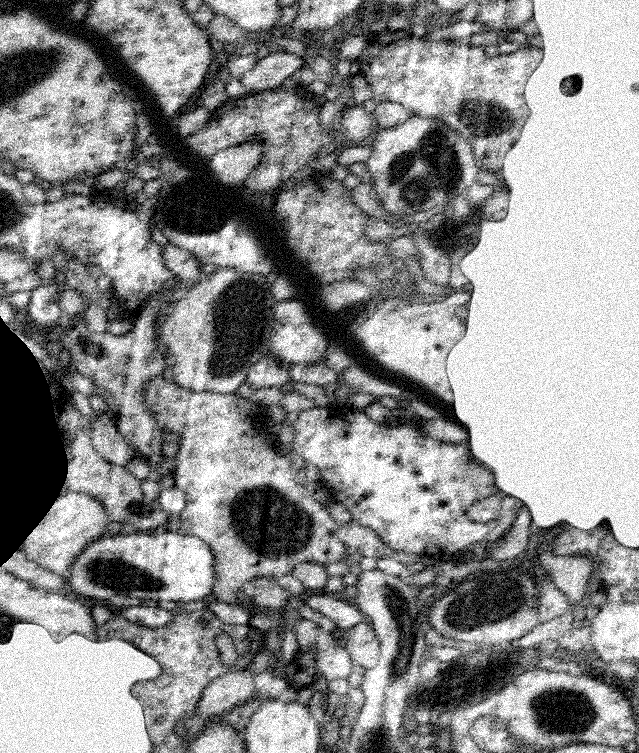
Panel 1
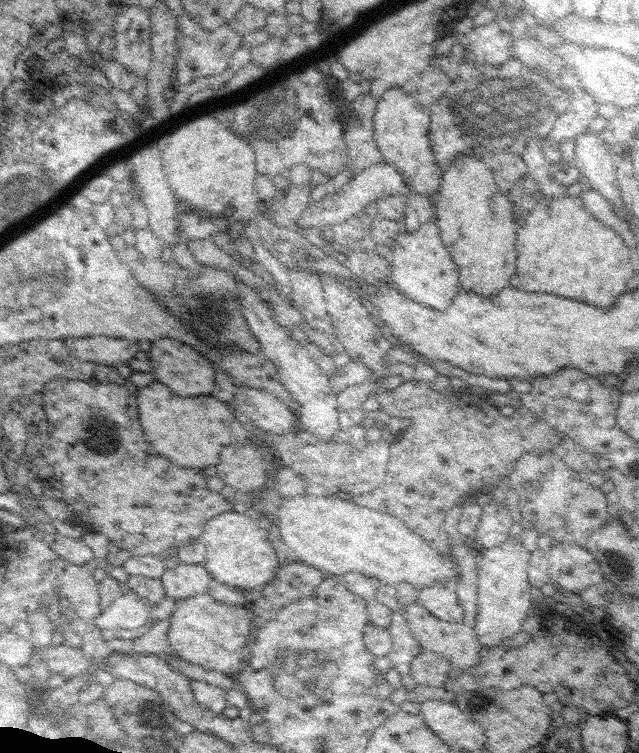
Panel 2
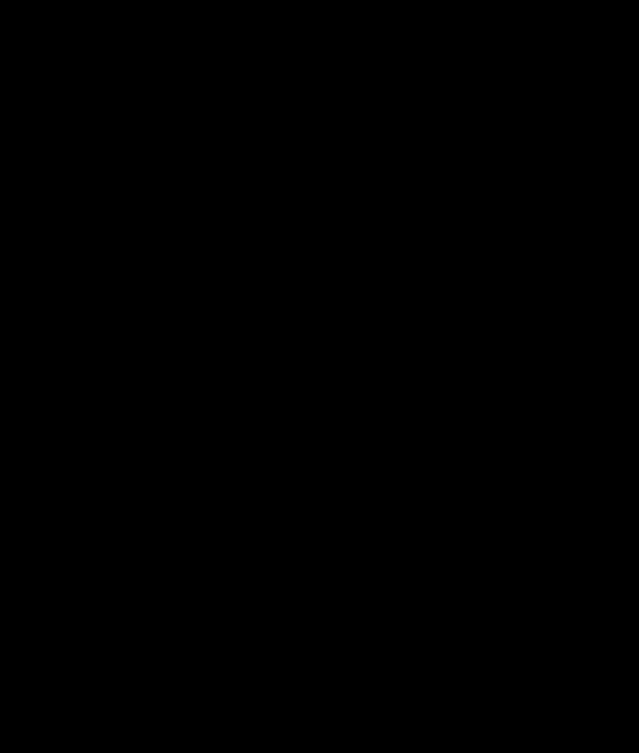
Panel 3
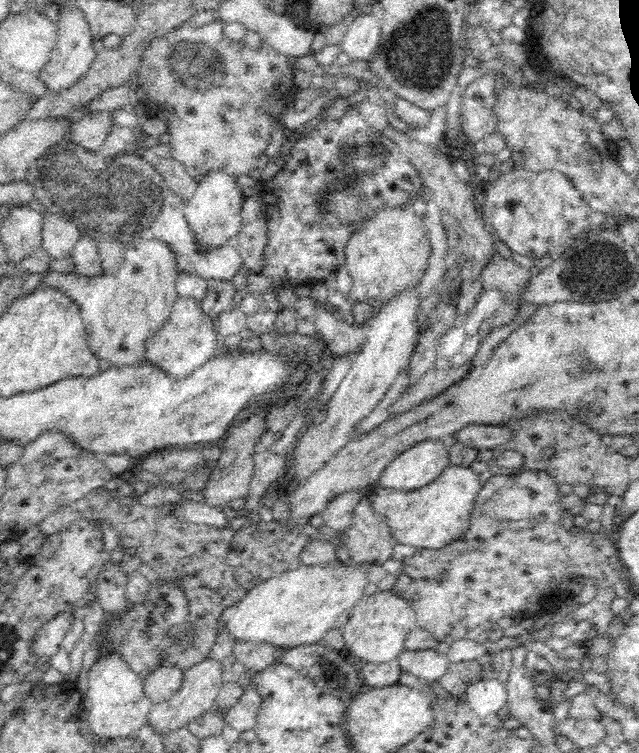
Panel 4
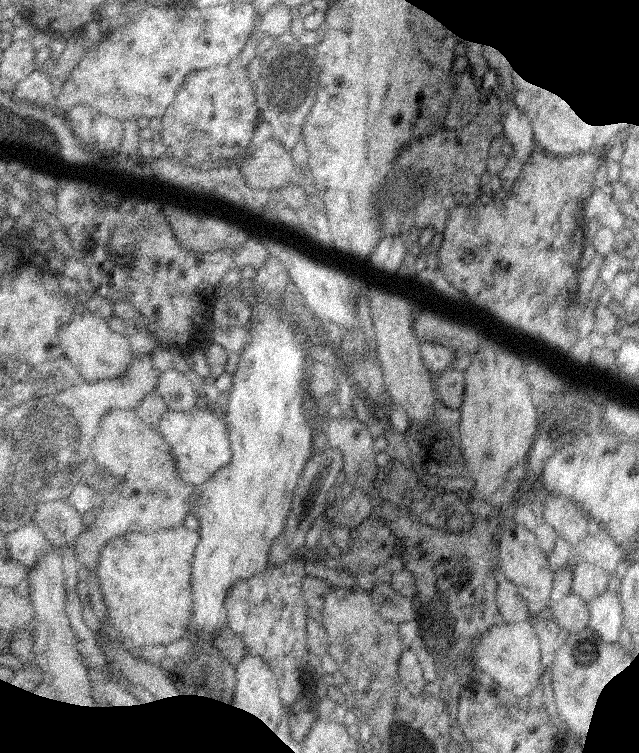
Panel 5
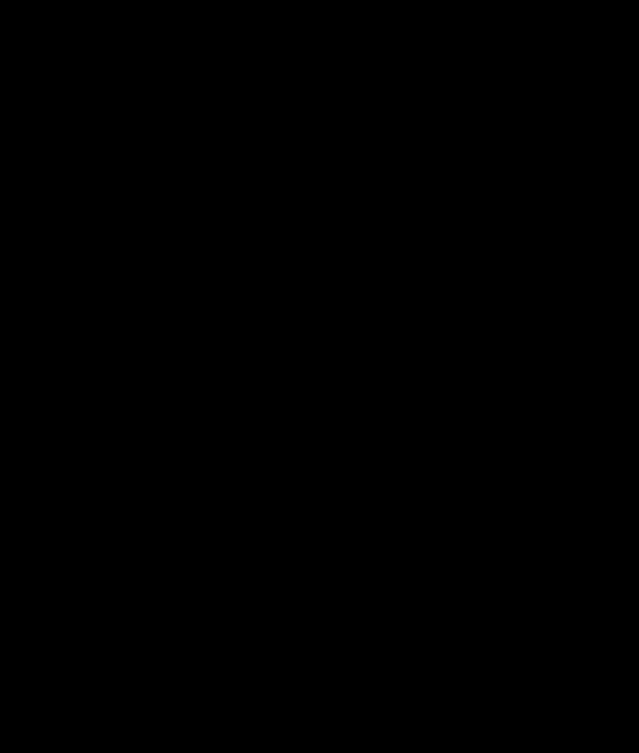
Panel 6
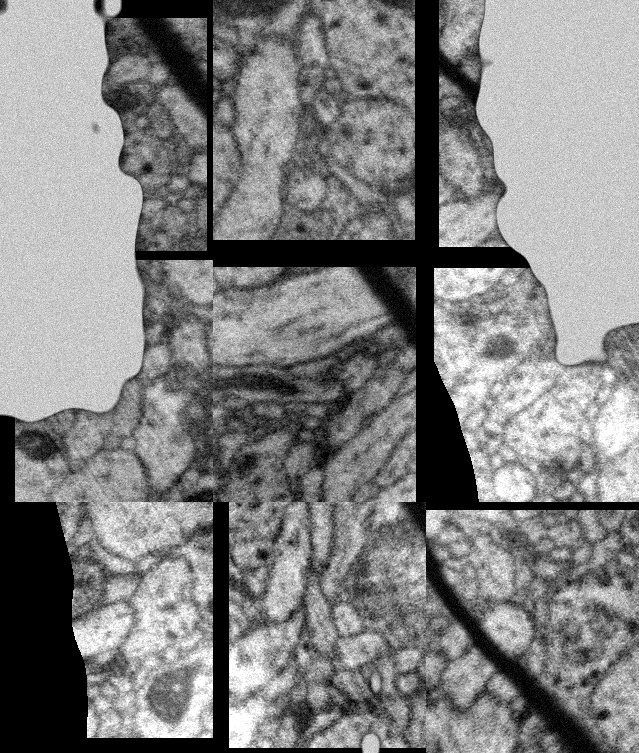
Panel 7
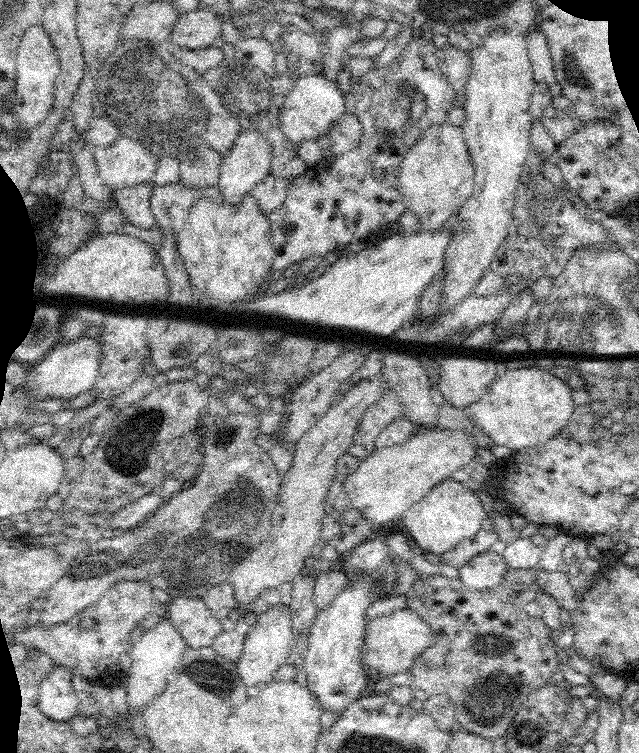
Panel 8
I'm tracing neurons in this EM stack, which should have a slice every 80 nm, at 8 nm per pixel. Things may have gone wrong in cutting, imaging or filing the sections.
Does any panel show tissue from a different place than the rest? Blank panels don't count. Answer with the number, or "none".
1

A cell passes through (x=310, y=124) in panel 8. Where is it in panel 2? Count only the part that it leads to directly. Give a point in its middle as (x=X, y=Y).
(x=401, y=130)

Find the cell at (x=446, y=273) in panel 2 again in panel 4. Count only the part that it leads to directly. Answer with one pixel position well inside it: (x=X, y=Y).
(x=189, y=340)

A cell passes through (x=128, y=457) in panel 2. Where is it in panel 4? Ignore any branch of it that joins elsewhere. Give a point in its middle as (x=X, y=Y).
(x=515, y=556)

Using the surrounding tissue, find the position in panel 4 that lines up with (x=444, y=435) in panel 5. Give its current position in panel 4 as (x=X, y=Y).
(x=270, y=561)

